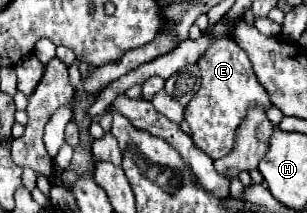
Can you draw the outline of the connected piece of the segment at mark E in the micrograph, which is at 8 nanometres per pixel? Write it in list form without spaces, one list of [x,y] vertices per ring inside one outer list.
[[[222,38],[220,42],[214,42],[196,64],[202,72],[202,84],[196,96],[186,104],[184,118],[190,124],[194,144],[202,148],[210,158],[218,160],[232,152],[238,126],[246,120],[246,112],[256,106],[268,110],[272,108],[272,102],[266,88],[258,82],[248,54],[238,46],[234,38]]]

